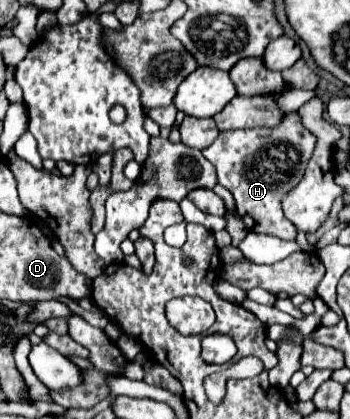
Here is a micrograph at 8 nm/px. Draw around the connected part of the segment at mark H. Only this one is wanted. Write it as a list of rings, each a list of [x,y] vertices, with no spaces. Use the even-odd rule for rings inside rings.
[[[286,114],[278,128],[254,128],[220,131],[216,142],[202,150],[204,158],[214,164],[218,184],[228,188],[236,200],[236,212],[252,232],[270,234],[282,240],[296,238],[296,226],[282,214],[282,194],[292,190],[314,152],[312,134],[298,122],[298,114]]]

